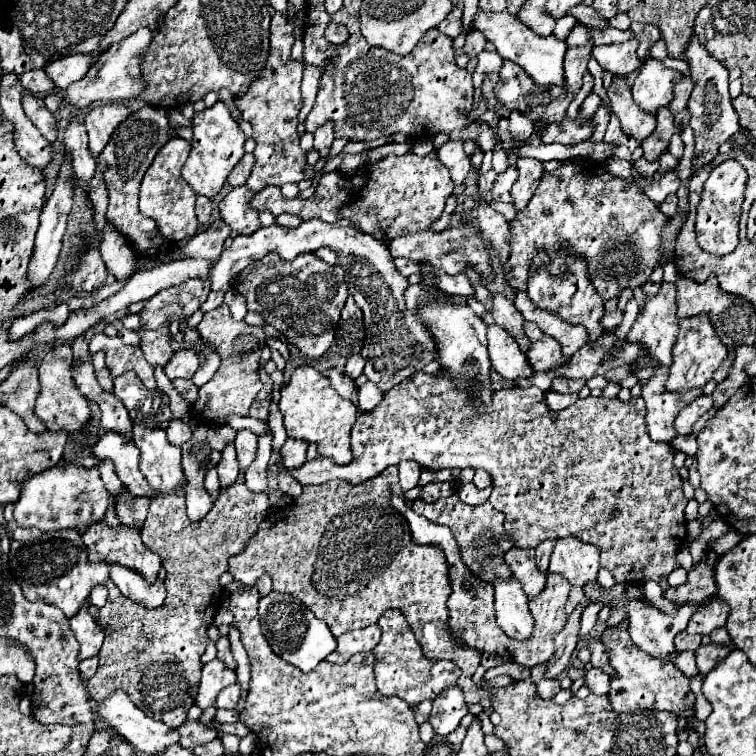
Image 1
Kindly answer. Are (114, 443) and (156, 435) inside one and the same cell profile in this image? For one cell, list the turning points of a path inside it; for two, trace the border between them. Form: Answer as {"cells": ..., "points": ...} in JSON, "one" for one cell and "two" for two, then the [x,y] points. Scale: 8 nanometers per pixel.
{"cells":"two","points":[[133,440],[133,443],[135,443],[140,451],[141,471],[147,478],[149,485],[155,488],[155,491],[158,491],[160,495]]}

